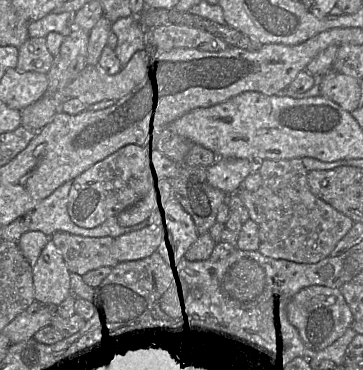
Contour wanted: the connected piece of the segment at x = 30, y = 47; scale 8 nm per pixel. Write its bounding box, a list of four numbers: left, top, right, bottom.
[16,37,54,74]

